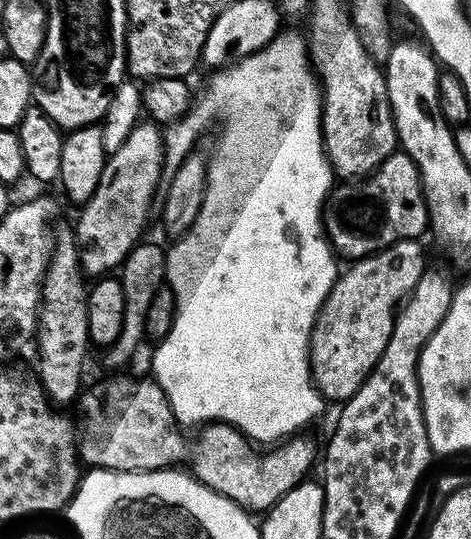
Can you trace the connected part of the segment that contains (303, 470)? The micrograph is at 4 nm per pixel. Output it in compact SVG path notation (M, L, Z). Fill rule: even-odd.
M116 372L113 374L116 375L114 375L113 378L102 379L101 382L98 383L88 395L85 396L84 394L78 402L78 405L80 404L81 408L84 409L84 426L82 422L82 433L78 438L80 444L80 456L89 467L99 468L102 470L167 470L173 464L180 464L176 462L184 462L188 458L189 464L192 465L192 467L190 467L192 477L203 486L209 486L211 490L218 492L222 496L226 496L231 502L238 503L243 510L247 510L249 512L257 512L256 510L260 510L259 512L266 512L273 506L273 504L276 503L276 501L278 501L280 497L283 496L283 494L290 492L290 488L294 488L299 484L299 482L305 481L305 479L309 477L308 469L310 469L315 462L317 465L318 446L316 450L315 444L312 443L310 439L304 438L305 436L293 436L287 440L281 441L279 444L273 445L271 448L265 449L268 450L265 454L259 454L259 452L256 451L259 449L253 445L250 439L248 439L248 437L246 437L241 430L236 429L235 426L227 426L224 422L207 423L207 425L199 431L201 434L198 435L192 443L188 443L188 438L184 435L187 433L181 429L176 419L172 417L172 403L168 401L167 396L165 396L162 392L162 388L156 383L155 380L148 376L145 376L145 378L127 378L127 376L124 375L124 372Z

